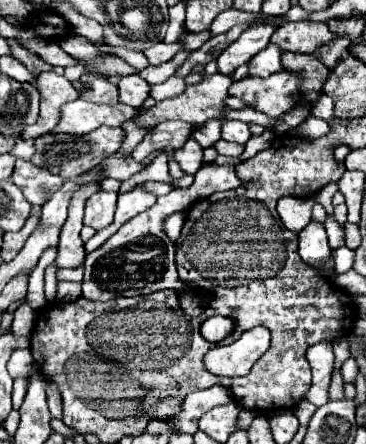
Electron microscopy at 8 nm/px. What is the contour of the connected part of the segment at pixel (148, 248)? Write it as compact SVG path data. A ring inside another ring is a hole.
M203 164L195 174L191 188L181 190L173 188L169 194L159 196L157 202L145 212L131 218L131 222L123 224L117 234L113 234L99 250L87 254L85 258L85 276L83 276L83 298L109 302L115 298L129 296L147 296L165 288L173 288L177 292L187 292L183 284L179 284L179 276L175 270L175 242L163 232L163 220L175 212L187 210L193 202L205 198L217 190L231 190L241 186L241 180L235 176L233 166L213 166Z

